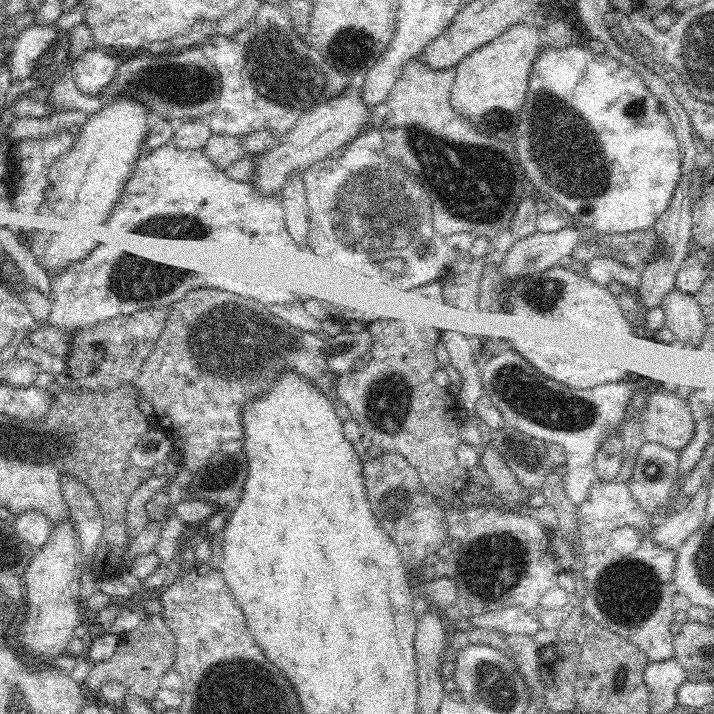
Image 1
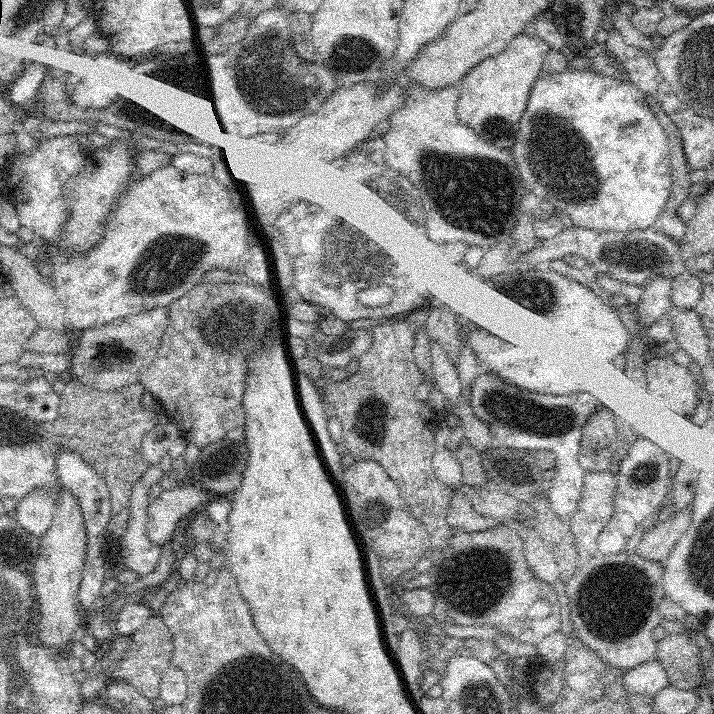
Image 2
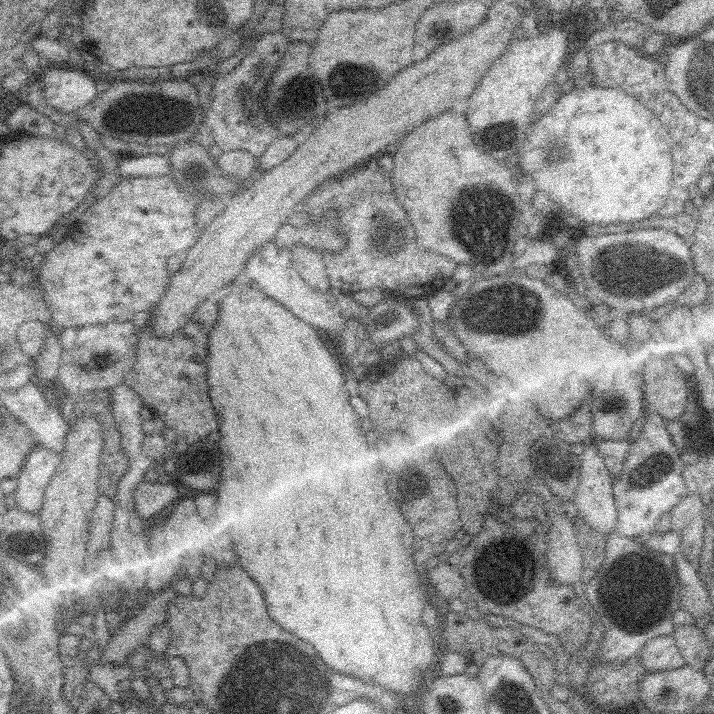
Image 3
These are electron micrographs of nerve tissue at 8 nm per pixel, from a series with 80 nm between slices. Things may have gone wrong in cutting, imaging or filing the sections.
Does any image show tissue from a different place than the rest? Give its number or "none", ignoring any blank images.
none

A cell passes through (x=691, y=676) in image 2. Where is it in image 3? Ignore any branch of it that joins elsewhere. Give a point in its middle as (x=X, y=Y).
(x=690, y=640)

